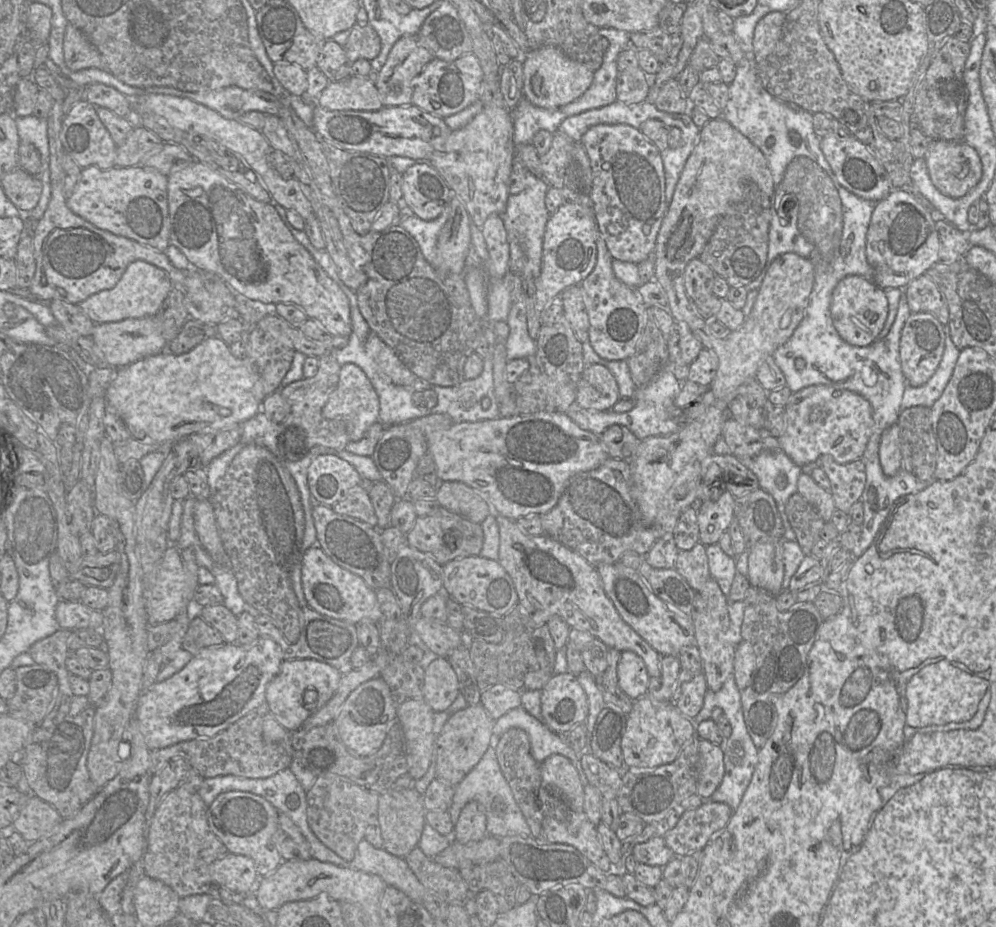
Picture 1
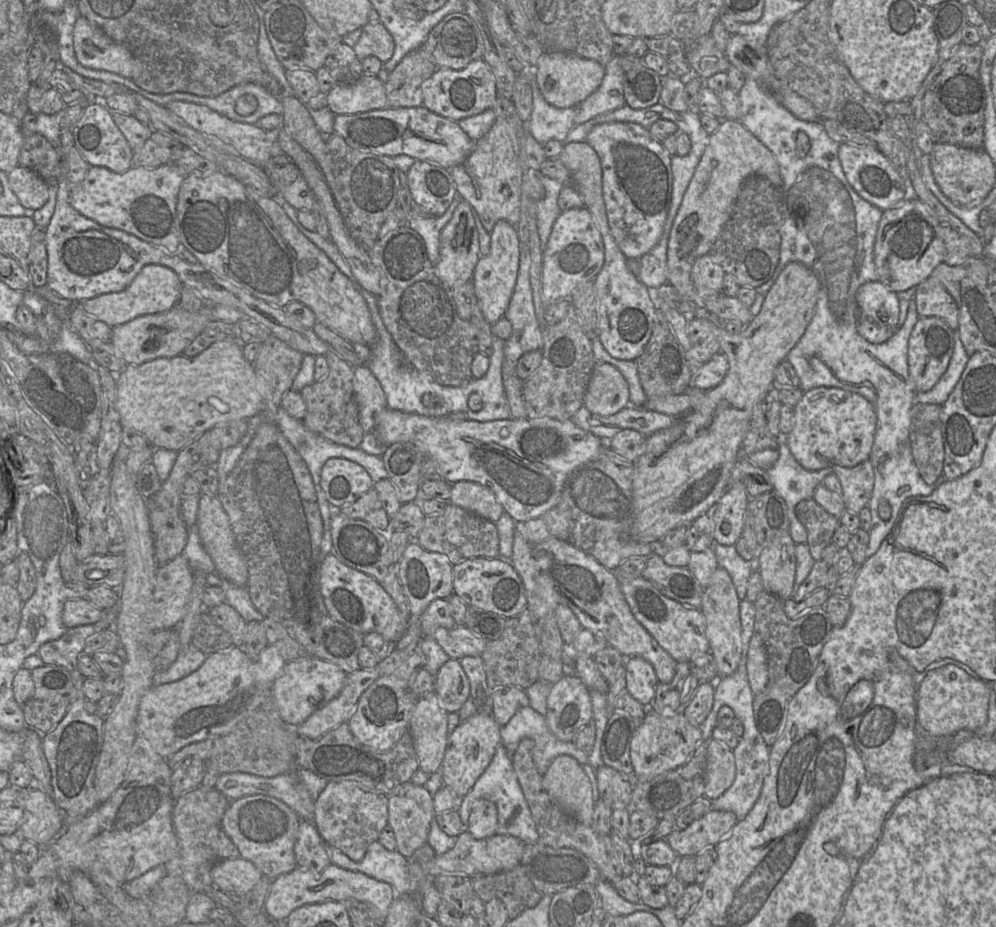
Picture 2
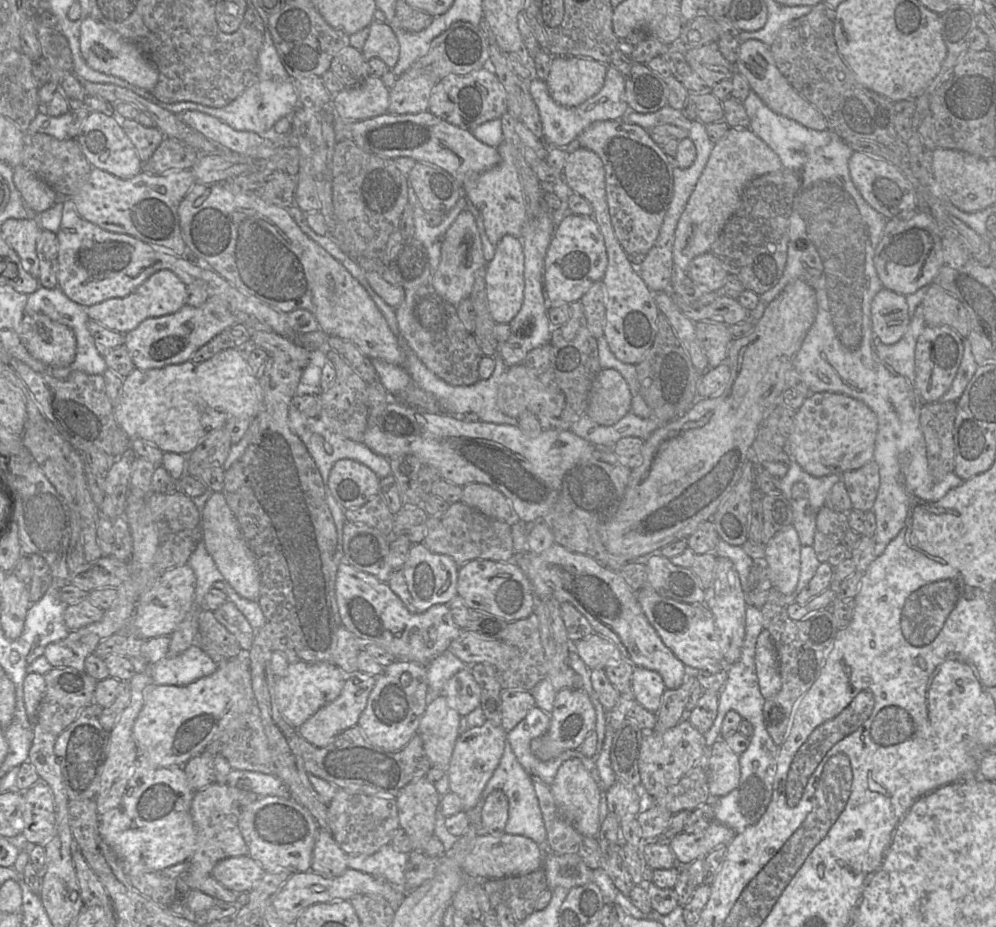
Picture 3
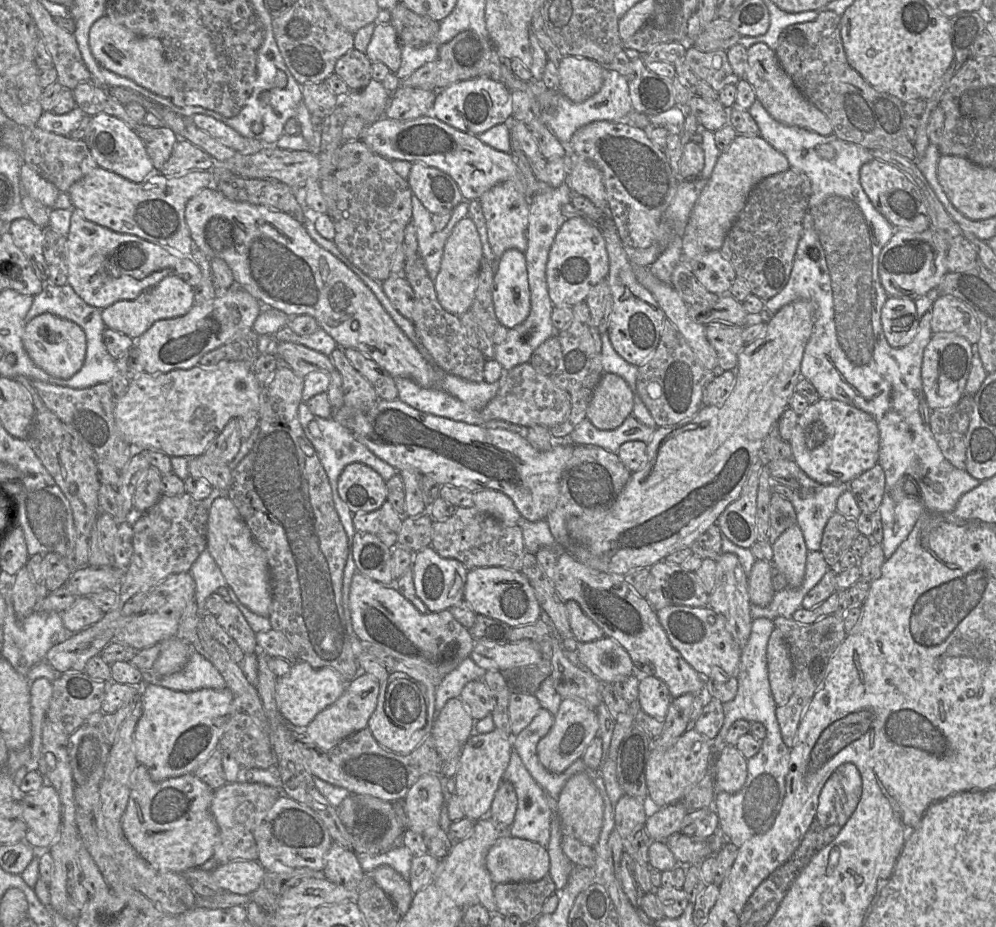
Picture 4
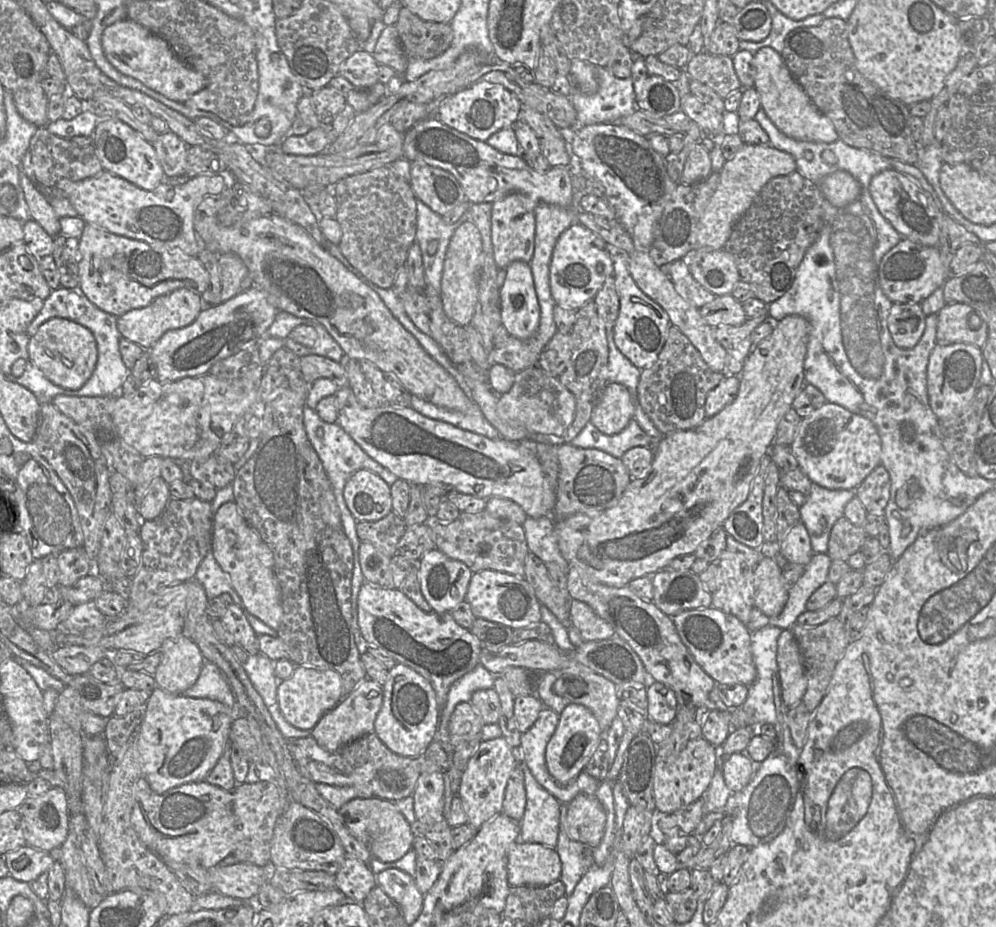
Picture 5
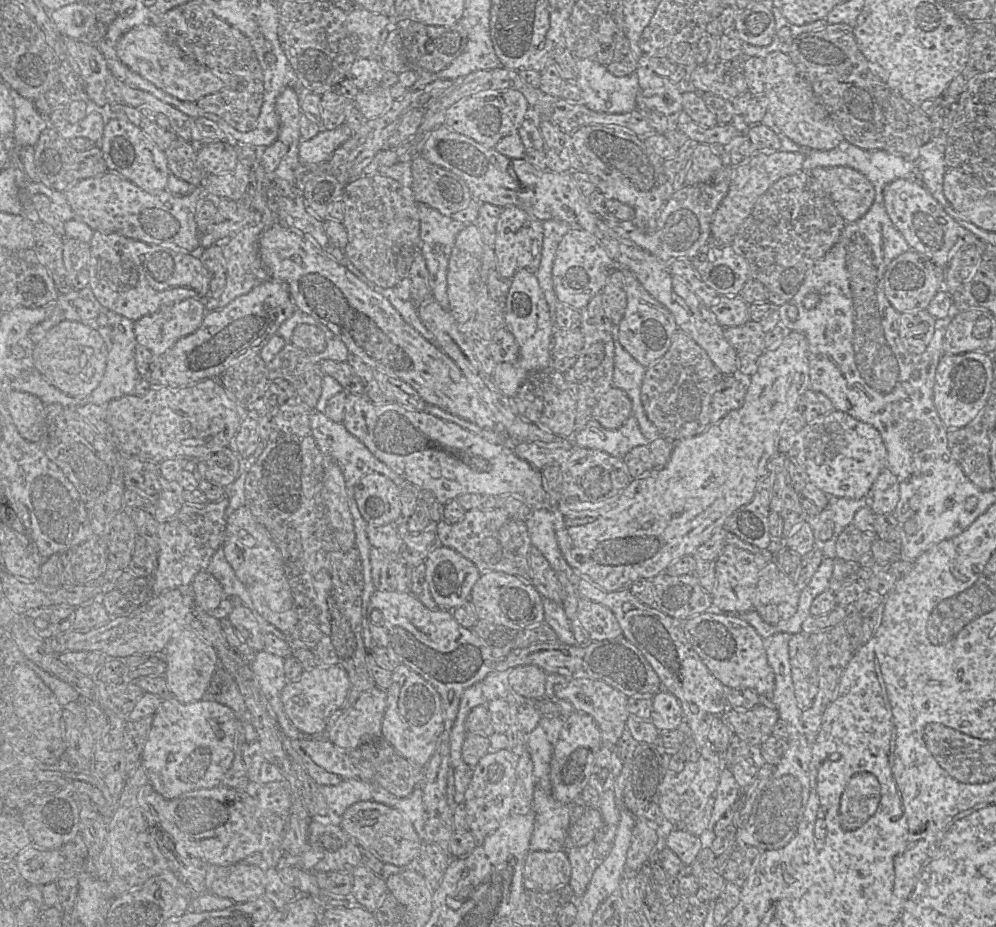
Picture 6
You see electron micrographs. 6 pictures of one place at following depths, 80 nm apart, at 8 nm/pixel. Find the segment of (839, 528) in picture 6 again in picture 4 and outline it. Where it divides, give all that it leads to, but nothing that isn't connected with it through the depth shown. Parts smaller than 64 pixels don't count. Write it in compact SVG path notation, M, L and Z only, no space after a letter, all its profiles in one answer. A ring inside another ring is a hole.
M800 471L799 486L813 490L811 497L800 498L798 490L790 502L796 511L796 524L801 528L807 549L820 551L824 528L828 520L837 512L839 496L848 490L847 484L823 485Z

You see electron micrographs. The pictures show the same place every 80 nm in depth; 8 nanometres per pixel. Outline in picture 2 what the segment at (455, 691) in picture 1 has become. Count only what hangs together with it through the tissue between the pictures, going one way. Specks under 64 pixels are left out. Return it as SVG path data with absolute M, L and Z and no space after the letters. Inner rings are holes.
M450 658L434 678L439 707L448 713L457 713L470 697L469 680L459 660Z

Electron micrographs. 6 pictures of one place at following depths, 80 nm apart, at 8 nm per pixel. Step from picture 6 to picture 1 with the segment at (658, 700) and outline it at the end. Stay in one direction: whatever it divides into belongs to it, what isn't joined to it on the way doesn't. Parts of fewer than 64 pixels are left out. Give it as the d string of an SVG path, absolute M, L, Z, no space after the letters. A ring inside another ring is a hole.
M621 652L617 676L619 687L630 698L647 696L650 676L643 659L635 652Z

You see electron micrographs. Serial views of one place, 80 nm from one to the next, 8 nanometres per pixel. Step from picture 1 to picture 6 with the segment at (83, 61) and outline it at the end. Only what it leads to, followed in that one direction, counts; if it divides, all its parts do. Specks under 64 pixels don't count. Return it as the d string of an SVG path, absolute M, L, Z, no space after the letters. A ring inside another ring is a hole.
M142 24L124 33L116 44L116 53L130 70L180 101L196 103L225 87L217 75L219 71L188 58L165 32L151 24Z

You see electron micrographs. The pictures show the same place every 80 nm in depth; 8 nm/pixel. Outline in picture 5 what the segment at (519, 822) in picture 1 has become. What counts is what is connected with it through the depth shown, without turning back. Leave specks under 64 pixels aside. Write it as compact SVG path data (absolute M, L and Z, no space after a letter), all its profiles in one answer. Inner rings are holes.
M519 756L518 764L524 773L527 796L525 812L520 820L519 841L555 849L563 804L536 781Z

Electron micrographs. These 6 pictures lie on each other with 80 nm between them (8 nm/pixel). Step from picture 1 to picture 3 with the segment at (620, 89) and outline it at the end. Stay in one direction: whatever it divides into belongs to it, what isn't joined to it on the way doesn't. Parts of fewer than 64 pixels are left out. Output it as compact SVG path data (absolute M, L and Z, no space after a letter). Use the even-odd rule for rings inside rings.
M634 62L624 76L625 98L631 110L652 113L668 105L665 80L646 64Z

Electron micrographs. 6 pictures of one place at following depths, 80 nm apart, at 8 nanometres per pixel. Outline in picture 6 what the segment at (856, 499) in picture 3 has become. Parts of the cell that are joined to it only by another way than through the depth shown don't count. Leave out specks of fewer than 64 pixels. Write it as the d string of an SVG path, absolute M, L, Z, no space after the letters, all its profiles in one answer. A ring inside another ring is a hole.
M884 468L865 497L866 505L875 514L893 514L900 499L900 486L896 475Z

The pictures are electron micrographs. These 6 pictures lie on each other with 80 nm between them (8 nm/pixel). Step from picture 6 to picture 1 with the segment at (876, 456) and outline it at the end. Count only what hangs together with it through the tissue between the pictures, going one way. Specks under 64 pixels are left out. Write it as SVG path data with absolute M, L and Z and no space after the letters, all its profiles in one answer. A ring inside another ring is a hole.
M816 384L792 393L785 409L786 430L779 437L779 442L785 453L800 467L818 461L824 454L830 455L840 464L862 458L873 429L872 407L862 395L847 389Z

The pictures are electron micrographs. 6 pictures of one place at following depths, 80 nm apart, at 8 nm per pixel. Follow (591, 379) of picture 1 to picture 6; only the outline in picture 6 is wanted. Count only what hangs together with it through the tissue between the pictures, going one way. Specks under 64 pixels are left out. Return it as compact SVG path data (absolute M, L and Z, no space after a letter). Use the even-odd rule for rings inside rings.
M615 386L599 399L593 410L593 419L608 430L617 430L632 415L632 403L628 395Z

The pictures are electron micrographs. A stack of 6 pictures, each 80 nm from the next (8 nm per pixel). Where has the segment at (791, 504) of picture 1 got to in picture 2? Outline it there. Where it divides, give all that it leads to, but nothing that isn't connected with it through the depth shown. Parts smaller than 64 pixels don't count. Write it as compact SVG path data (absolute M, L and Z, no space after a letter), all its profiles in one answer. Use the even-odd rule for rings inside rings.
M813 499L800 501L795 508L797 518L807 531L807 545L815 561L823 559L825 548L831 544L840 519L828 513Z

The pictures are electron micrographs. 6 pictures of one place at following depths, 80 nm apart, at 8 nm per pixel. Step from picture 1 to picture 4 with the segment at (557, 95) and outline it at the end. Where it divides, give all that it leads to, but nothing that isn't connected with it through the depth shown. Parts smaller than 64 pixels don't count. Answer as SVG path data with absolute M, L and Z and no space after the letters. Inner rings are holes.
M565 56L557 64L558 92L575 103L580 103L597 93L603 83L605 70L596 61L576 56Z

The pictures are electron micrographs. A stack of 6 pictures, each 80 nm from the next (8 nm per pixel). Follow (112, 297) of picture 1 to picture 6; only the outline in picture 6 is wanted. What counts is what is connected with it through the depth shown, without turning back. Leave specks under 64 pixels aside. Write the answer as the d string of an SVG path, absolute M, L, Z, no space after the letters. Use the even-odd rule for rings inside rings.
M195 298L165 305L134 322L137 343L162 356L179 339L195 332L206 313L204 304Z

